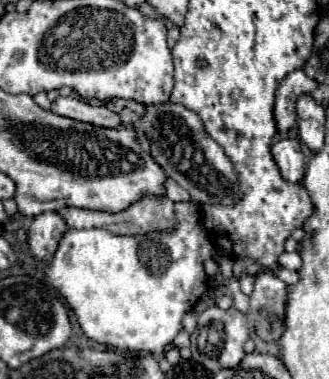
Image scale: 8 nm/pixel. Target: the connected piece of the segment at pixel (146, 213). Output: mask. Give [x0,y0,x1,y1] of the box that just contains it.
[60,195,174,235]

